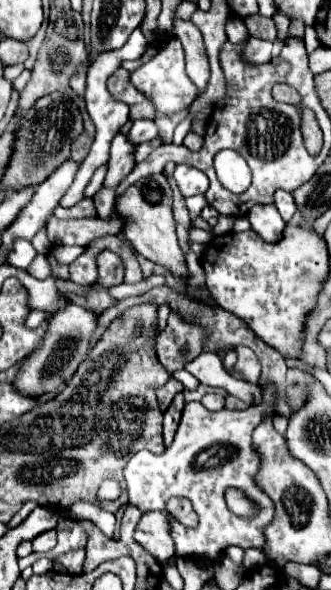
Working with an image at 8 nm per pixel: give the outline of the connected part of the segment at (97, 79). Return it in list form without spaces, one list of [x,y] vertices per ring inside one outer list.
[[[135,29],[135,31],[131,33],[131,37],[127,39],[127,43],[125,43],[121,49],[109,51],[109,53],[101,55],[101,59],[97,59],[97,63],[93,63],[93,67],[89,69],[87,91],[85,91],[85,103],[87,103],[89,117],[91,117],[93,123],[95,123],[97,135],[95,135],[95,141],[93,141],[93,145],[91,145],[89,155],[85,157],[83,165],[79,167],[79,171],[77,171],[77,175],[75,175],[75,181],[71,183],[69,191],[67,191],[65,197],[61,199],[61,205],[63,205],[63,207],[73,207],[75,203],[79,203],[79,201],[83,199],[83,189],[87,187],[87,183],[89,183],[91,175],[95,173],[95,169],[99,169],[101,165],[107,165],[111,141],[113,141],[113,137],[121,131],[121,127],[129,121],[129,107],[127,107],[125,103],[119,103],[117,99],[111,97],[111,93],[107,91],[107,79],[109,79],[109,77],[123,65],[125,59],[139,59],[139,57],[143,55],[143,51],[145,51],[145,45],[147,45],[147,41],[145,41],[145,37],[141,35],[141,29]]]

